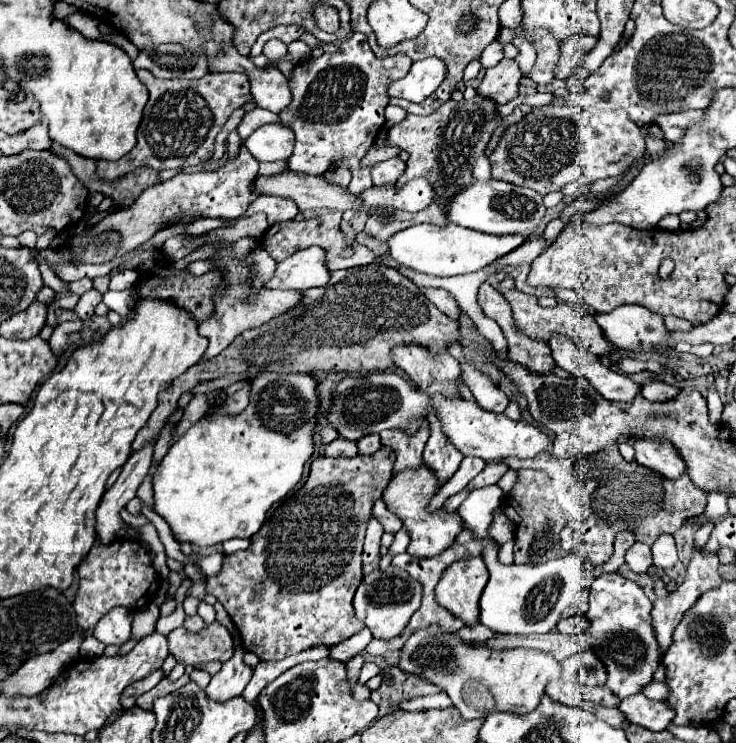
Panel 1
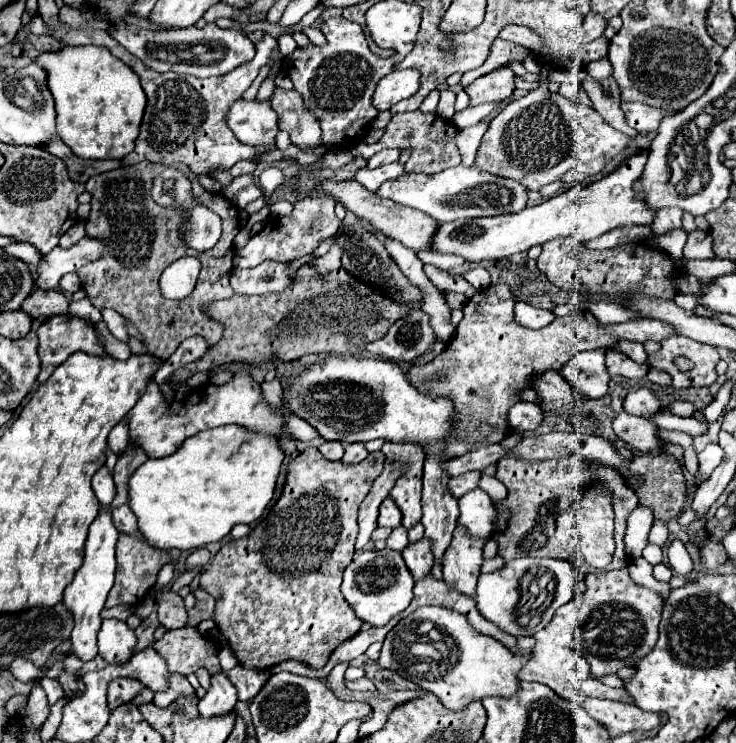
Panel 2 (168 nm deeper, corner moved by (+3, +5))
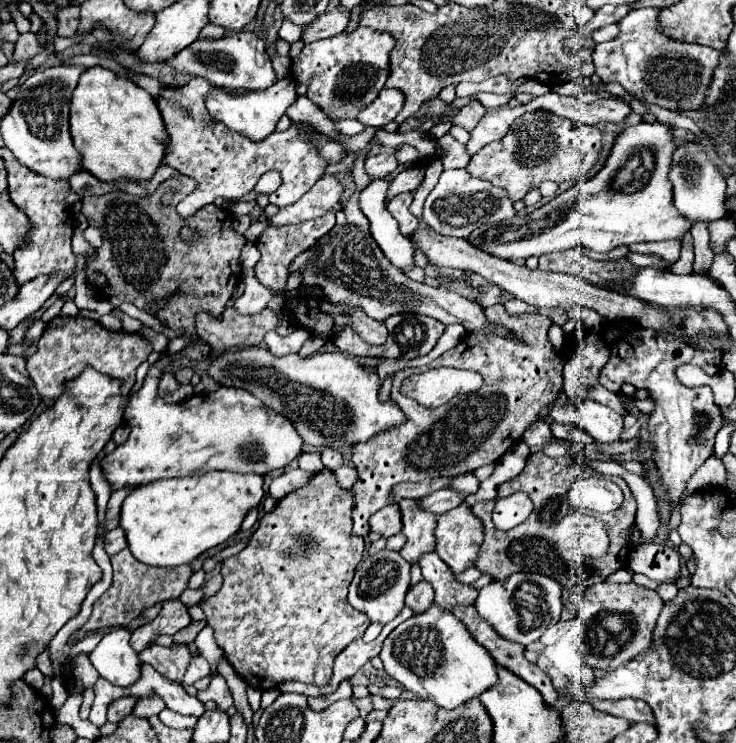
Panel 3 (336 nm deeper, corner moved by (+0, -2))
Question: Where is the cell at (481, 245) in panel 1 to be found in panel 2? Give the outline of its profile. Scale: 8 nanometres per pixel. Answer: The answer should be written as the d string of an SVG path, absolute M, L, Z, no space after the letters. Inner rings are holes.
M646 154L632 156L618 170L604 176L586 188L570 188L534 208L526 208L518 214L496 216L496 218L474 218L474 220L452 220L440 224L432 236L430 252L456 254L466 262L502 260L516 252L530 250L536 244L544 244L558 236L572 236L574 240L588 242L612 228L632 226L632 224L652 224L654 210L648 210L640 194L634 194L632 182L640 178L644 170Z

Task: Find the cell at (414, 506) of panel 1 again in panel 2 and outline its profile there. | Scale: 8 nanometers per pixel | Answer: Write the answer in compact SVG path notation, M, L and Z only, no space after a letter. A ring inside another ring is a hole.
M422 538L418 542L408 544L402 550L404 562L408 566L408 570L412 572L414 580L418 580L420 576L430 574L430 568L434 564L434 556L432 556L432 540L430 538Z

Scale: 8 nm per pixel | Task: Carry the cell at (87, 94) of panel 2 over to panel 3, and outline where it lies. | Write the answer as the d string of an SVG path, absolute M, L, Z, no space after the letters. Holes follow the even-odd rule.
M91 67L79 79L79 87L71 99L71 137L75 149L83 155L83 169L89 171L103 183L113 183L115 179L127 181L149 181L155 171L161 167L161 161L167 153L167 129L163 123L163 115L155 103L155 99L135 85L131 79L117 77L111 69Z

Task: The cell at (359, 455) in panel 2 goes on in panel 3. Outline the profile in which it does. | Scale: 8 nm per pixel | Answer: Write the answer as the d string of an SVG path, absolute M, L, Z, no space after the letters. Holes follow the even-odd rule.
M343 465L343 467L335 469L335 477L337 477L337 483L339 483L339 487L343 487L343 489L349 489L349 487L355 483L355 469L353 469L353 467L347 467L347 465Z

